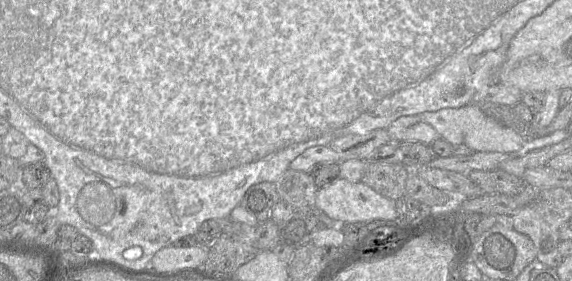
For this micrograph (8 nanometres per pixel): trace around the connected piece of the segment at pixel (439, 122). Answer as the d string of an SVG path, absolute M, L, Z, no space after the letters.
M475 103L459 108L444 108L417 114L420 120L431 125L451 145L465 145L475 152L515 153L526 139L514 129L506 127L485 114Z

